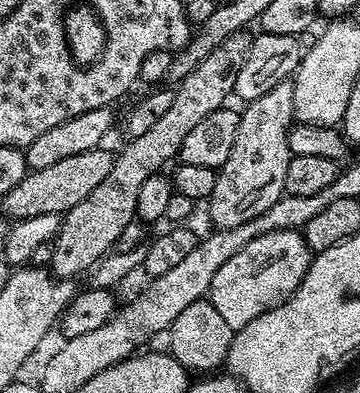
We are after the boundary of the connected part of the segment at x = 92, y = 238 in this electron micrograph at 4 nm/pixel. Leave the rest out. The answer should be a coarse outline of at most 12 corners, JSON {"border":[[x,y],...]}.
{"border":[[252,35],[221,40],[150,132],[62,215],[49,263],[78,279],[136,221],[137,195],[228,105]]}

